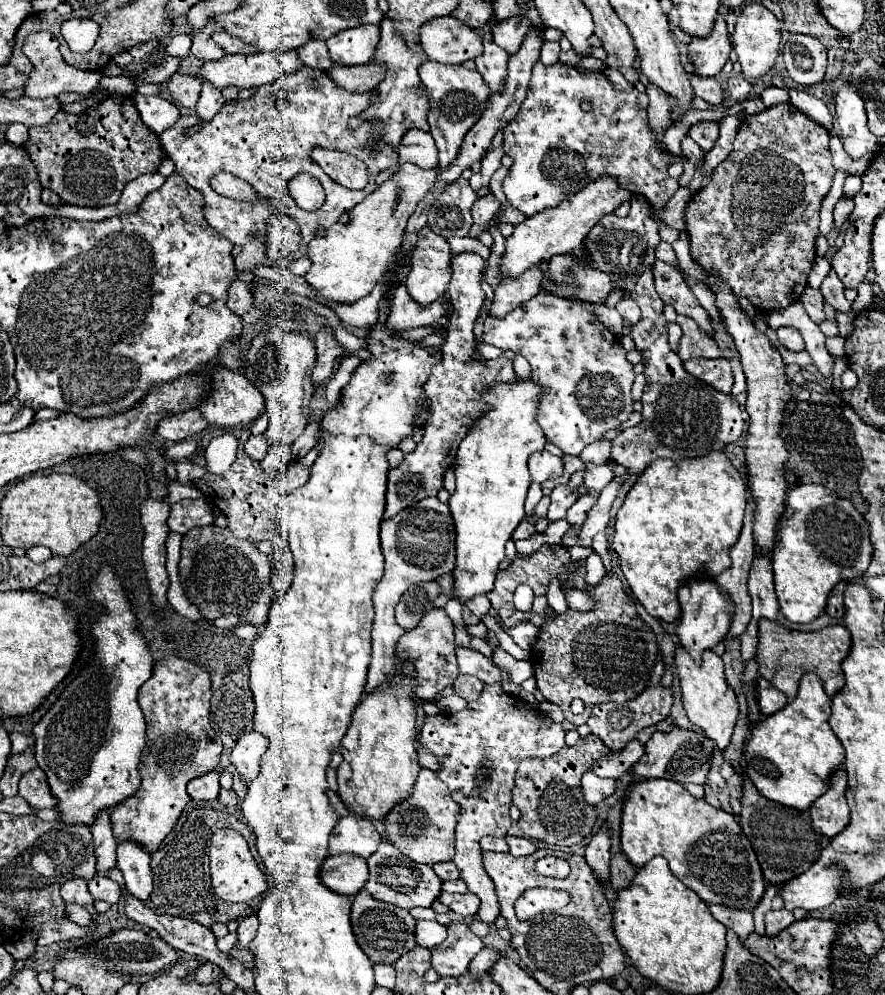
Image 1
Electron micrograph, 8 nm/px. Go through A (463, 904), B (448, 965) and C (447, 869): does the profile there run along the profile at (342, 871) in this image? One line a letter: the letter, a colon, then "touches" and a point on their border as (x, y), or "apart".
A: apart
B: apart
C: apart

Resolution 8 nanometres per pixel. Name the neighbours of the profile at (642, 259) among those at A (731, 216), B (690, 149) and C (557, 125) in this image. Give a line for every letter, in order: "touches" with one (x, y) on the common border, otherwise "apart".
A: apart
B: apart
C: touches (644, 197)

